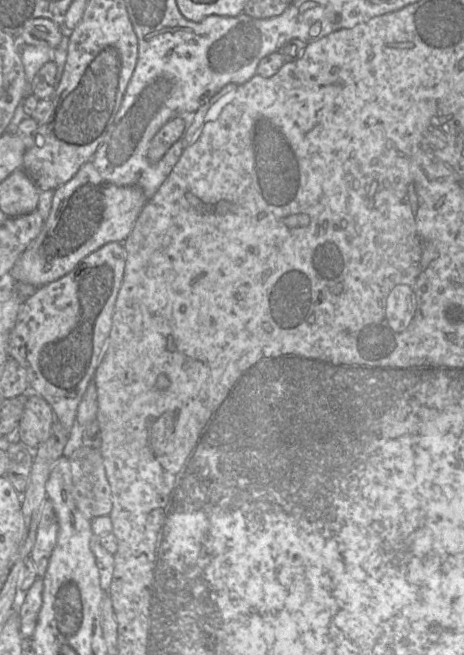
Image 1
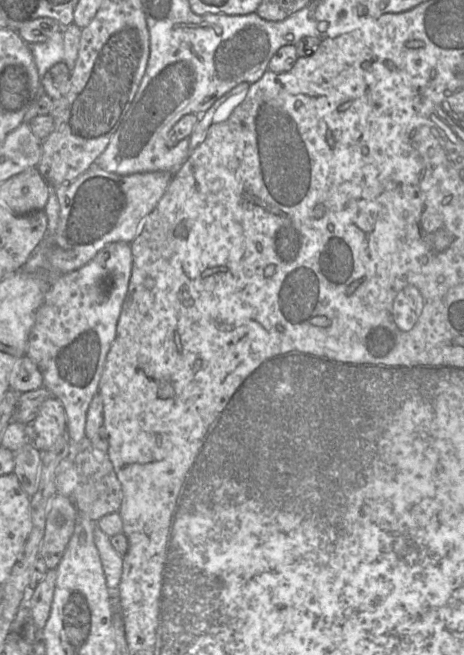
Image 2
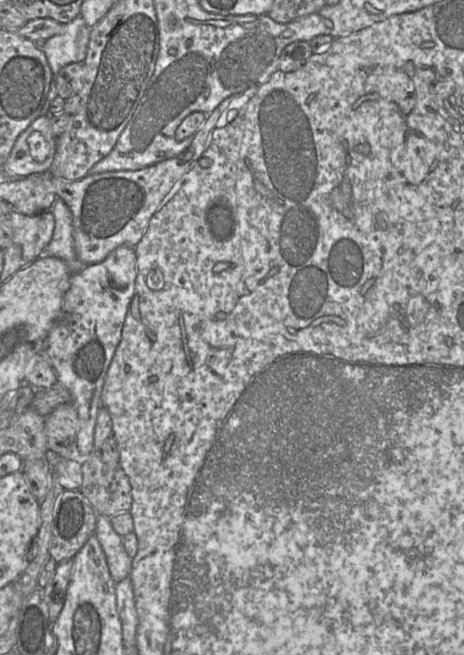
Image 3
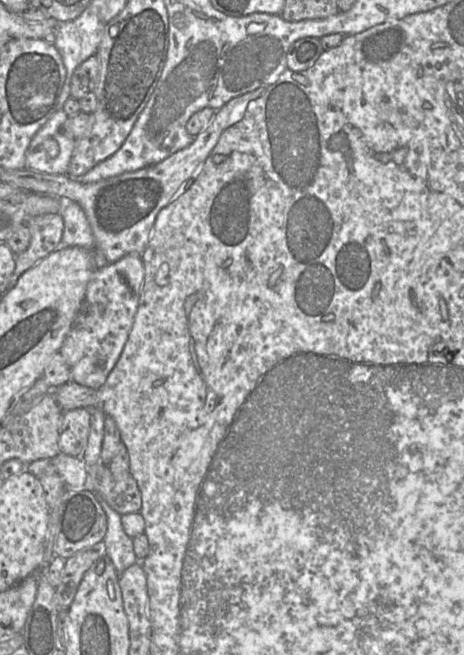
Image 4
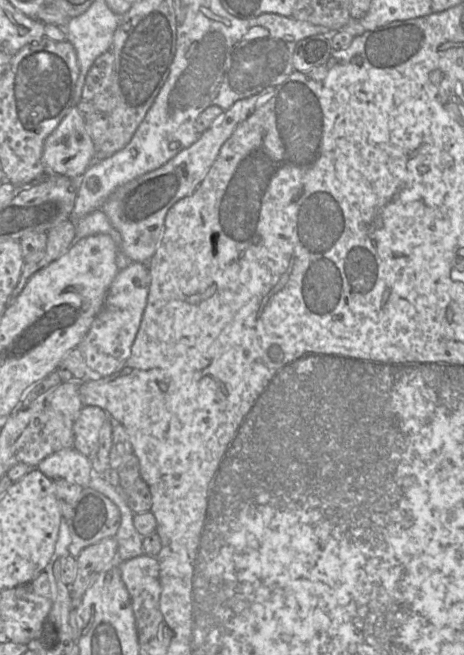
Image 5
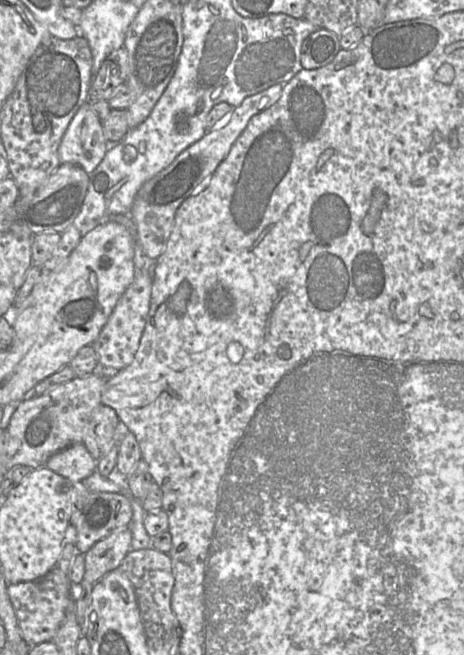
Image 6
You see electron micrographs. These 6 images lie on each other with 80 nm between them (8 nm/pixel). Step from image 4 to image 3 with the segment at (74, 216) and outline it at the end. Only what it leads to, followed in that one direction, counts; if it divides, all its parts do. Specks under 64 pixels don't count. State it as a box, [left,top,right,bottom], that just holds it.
[41,199,86,274]

